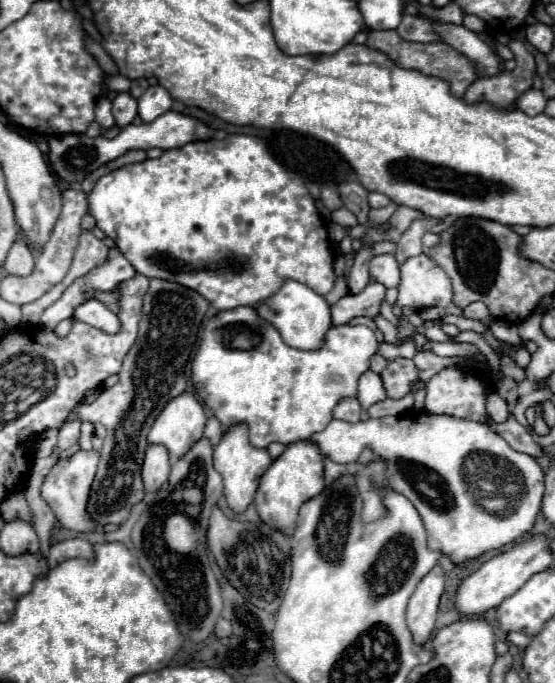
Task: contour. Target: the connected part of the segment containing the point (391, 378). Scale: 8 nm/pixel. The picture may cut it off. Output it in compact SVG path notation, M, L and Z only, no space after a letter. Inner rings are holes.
M395 358L387 362L387 368L379 374L389 398L399 400L413 390L413 384L419 380L419 372L413 360Z

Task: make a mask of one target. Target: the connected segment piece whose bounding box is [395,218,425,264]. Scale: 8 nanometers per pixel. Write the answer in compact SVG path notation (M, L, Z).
M421 218L413 220L411 226L403 232L401 240L397 242L395 256L397 256L399 264L405 262L405 258L411 258L411 256L417 256L423 252L423 248L421 248L421 236L423 234L425 234L425 220L421 220Z

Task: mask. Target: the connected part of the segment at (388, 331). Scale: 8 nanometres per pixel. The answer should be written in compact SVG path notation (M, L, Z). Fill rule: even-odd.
M375 316L373 318L373 322L377 324L377 328L383 332L383 336L385 336L385 342L395 342L397 340L397 330L395 330L395 326L391 324L391 322L387 322L383 316Z

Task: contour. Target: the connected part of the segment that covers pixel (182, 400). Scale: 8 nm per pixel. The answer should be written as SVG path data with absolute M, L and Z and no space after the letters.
M183 392L165 404L153 422L147 440L151 444L165 444L171 456L177 458L189 452L189 448L203 436L205 422L207 416L199 400L193 394Z

